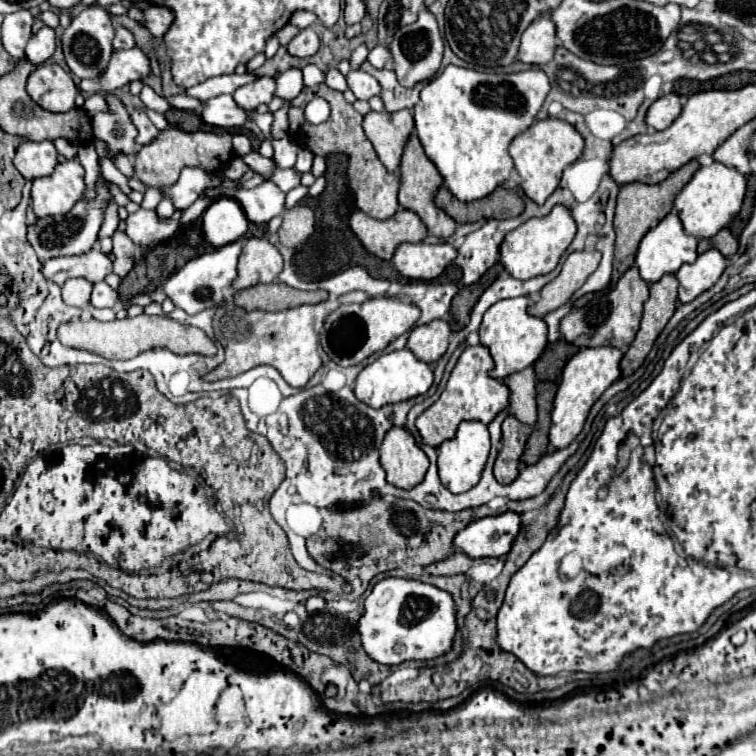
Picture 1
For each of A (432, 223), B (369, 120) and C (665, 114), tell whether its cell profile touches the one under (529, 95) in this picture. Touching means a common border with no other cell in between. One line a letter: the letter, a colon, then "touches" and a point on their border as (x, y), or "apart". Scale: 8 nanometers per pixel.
A: touches (428, 157)
B: touches (413, 119)
C: apart

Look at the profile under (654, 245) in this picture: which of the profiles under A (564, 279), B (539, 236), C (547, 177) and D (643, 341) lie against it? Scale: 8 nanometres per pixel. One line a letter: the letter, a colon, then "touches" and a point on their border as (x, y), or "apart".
A: apart
B: apart
C: apart
D: touches (662, 276)

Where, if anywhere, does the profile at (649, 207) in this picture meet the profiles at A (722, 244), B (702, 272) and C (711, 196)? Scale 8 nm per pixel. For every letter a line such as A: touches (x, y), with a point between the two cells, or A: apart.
A: apart
B: apart
C: touches (683, 186)

